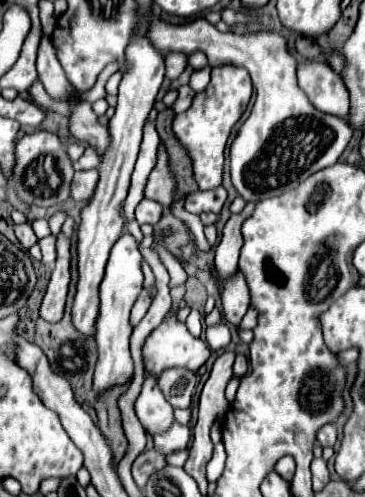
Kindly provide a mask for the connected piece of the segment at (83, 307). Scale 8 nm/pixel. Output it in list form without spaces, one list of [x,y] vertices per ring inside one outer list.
[[[144,28],[134,36],[132,44],[128,46],[128,64],[130,70],[122,76],[120,90],[118,90],[118,106],[114,116],[110,118],[112,128],[112,152],[102,160],[100,164],[100,180],[96,186],[96,192],[90,200],[90,204],[82,210],[82,220],[78,226],[78,286],[74,296],[74,308],[72,308],[72,322],[74,326],[84,332],[92,334],[94,320],[98,316],[98,286],[104,276],[104,266],[110,254],[110,248],[120,238],[120,232],[124,230],[124,220],[120,216],[122,202],[128,194],[130,186],[130,174],[134,170],[134,162],[138,156],[140,140],[142,140],[142,126],[154,106],[156,94],[160,90],[160,84],[164,80],[164,60],[156,50],[150,48],[148,40],[142,36]]]

